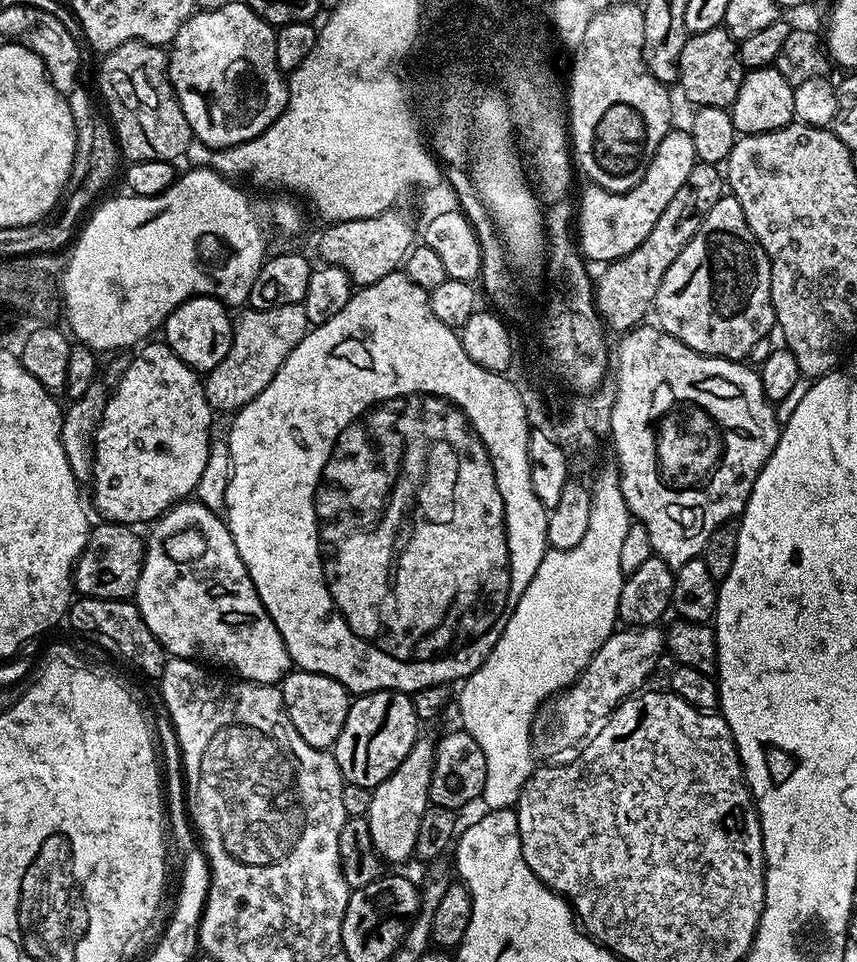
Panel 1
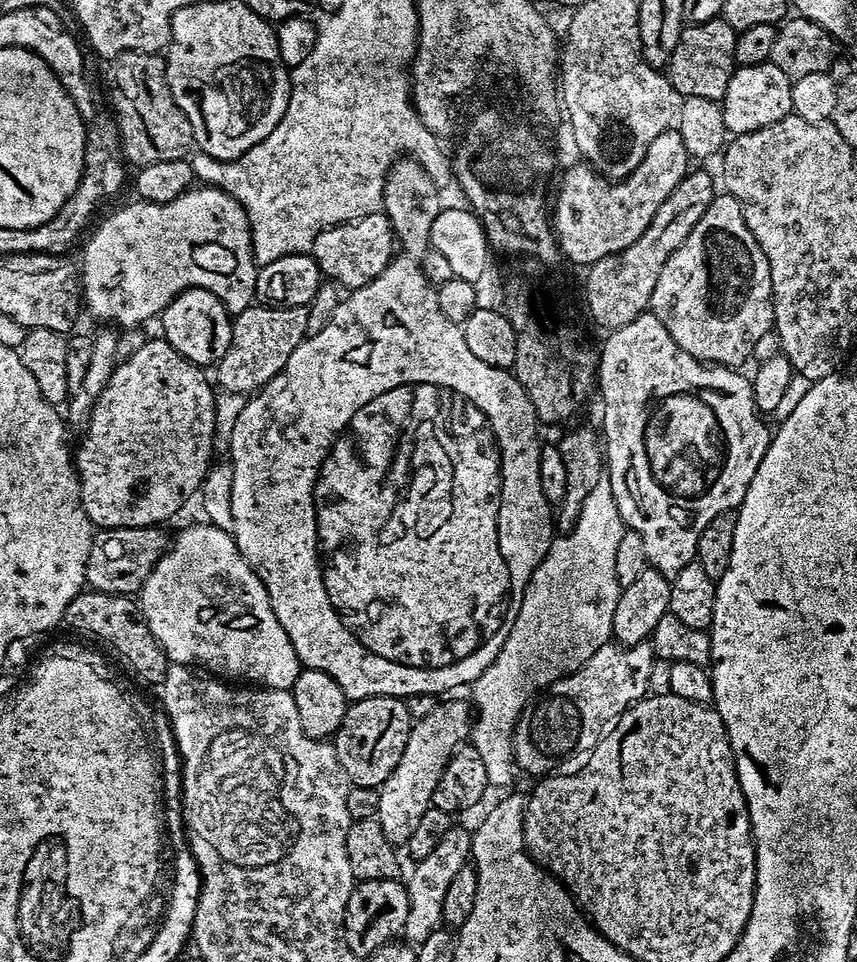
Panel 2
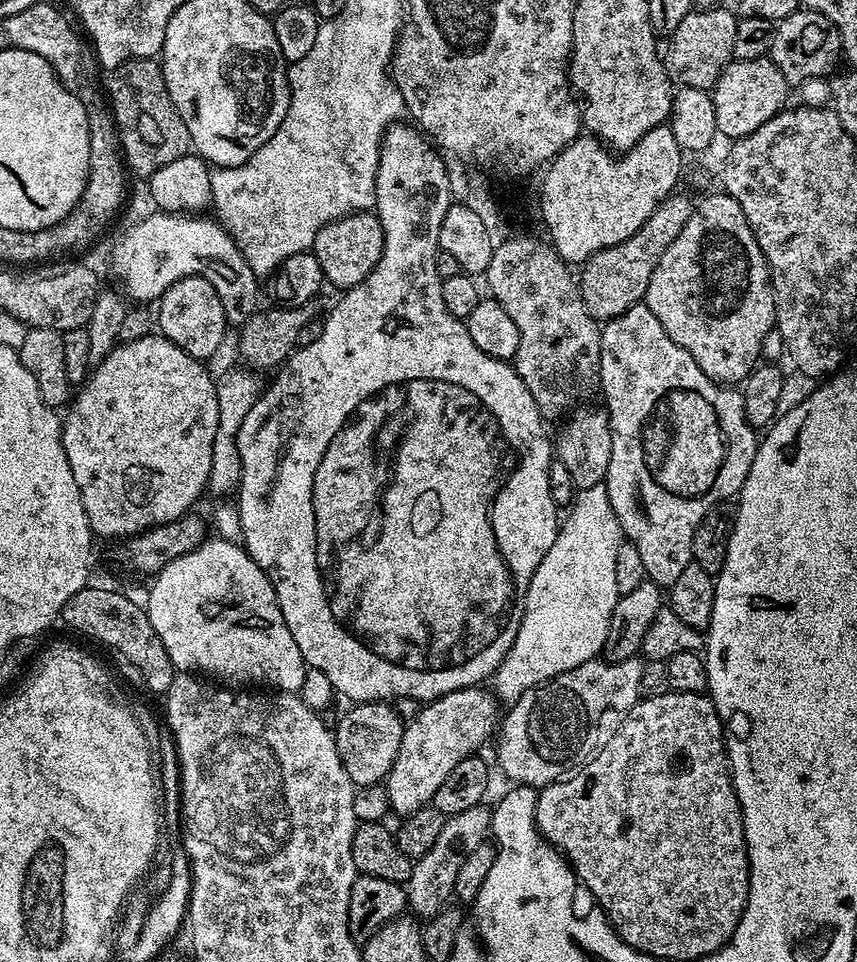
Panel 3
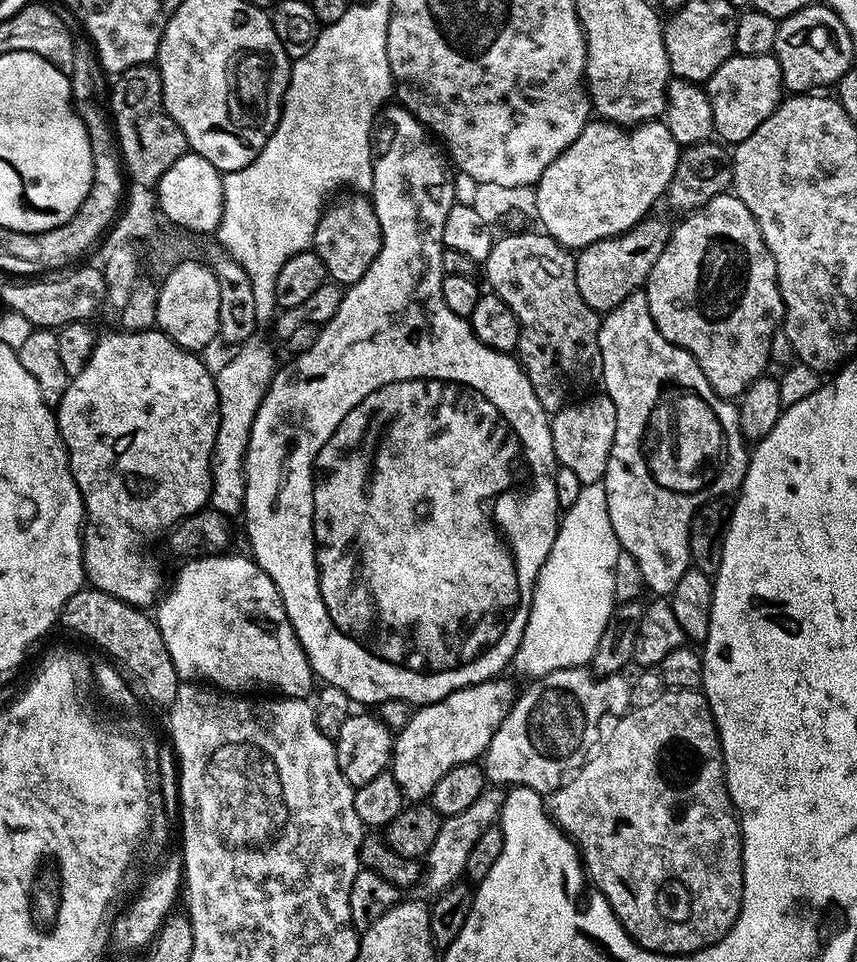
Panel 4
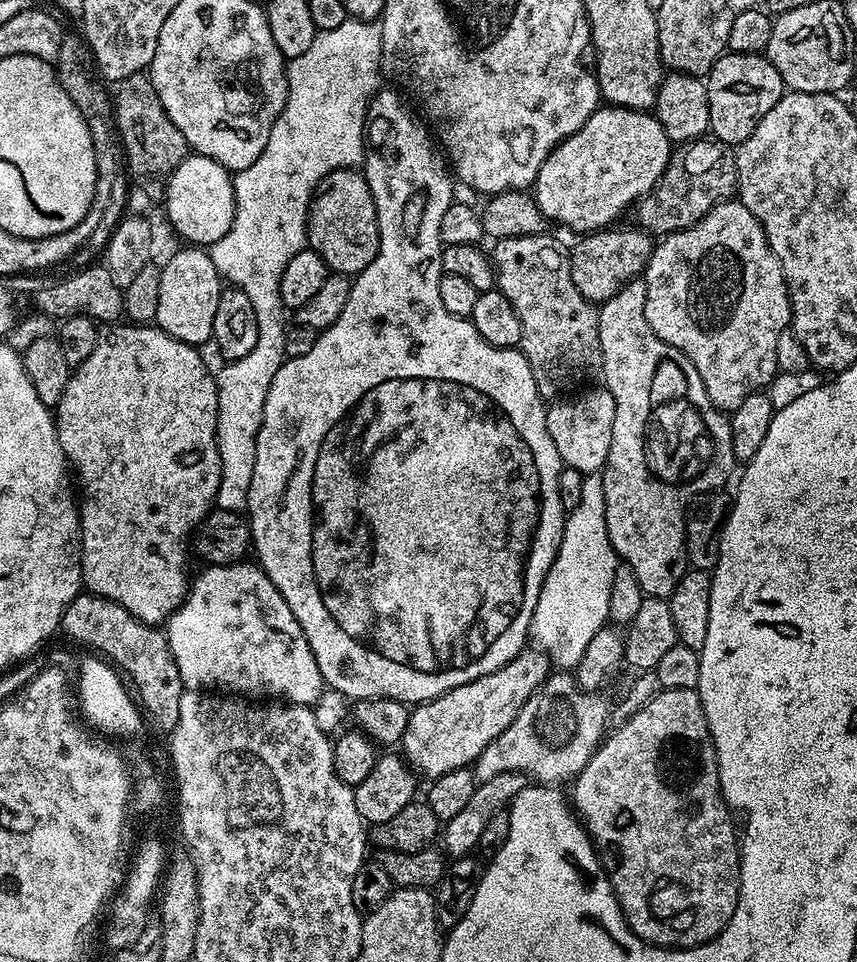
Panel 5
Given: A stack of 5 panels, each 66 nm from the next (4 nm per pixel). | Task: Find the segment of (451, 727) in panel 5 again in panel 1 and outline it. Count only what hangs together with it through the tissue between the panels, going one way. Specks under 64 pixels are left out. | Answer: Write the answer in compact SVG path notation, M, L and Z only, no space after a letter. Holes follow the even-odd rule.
M417 738L410 754L386 778L381 784L371 789L372 797L366 815L370 826L370 838L374 842L374 850L381 858L381 861L392 864L404 864L413 859L418 842L418 826L422 822L422 814L430 806L428 795L430 794L430 778L434 770L434 754L436 745L430 739Z

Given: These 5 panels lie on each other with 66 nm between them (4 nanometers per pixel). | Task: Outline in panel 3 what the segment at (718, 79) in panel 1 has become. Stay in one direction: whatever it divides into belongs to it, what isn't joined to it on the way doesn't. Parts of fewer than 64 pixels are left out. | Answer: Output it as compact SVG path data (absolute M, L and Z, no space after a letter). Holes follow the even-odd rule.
M726 6L696 8L678 22L678 30L667 37L668 53L663 53L664 68L673 85L681 88L711 90L718 82L722 70L734 58L734 38L738 31L738 16Z

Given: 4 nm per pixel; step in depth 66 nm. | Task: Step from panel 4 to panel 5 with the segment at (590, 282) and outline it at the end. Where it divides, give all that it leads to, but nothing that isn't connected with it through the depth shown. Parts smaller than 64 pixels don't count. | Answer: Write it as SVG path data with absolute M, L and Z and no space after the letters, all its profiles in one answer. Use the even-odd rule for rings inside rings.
M609 226L599 232L581 235L576 245L570 248L570 278L582 293L582 298L599 306L609 300L623 284L635 280L648 267L654 240L639 226L631 226L623 232L620 226Z

